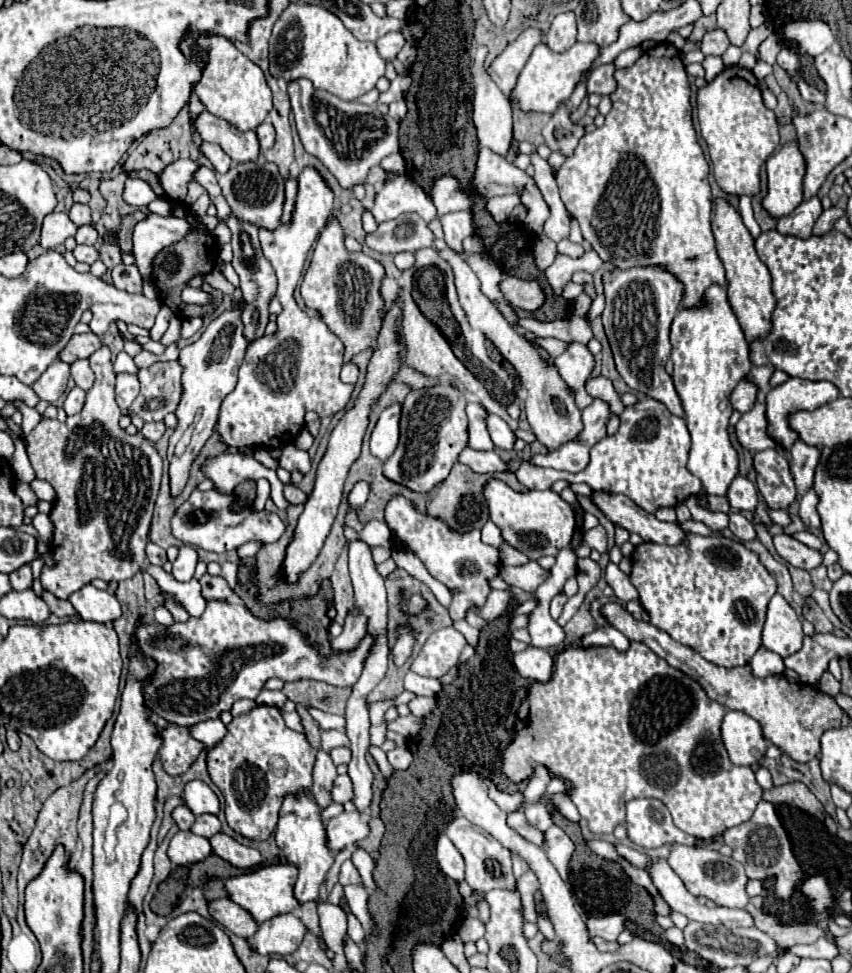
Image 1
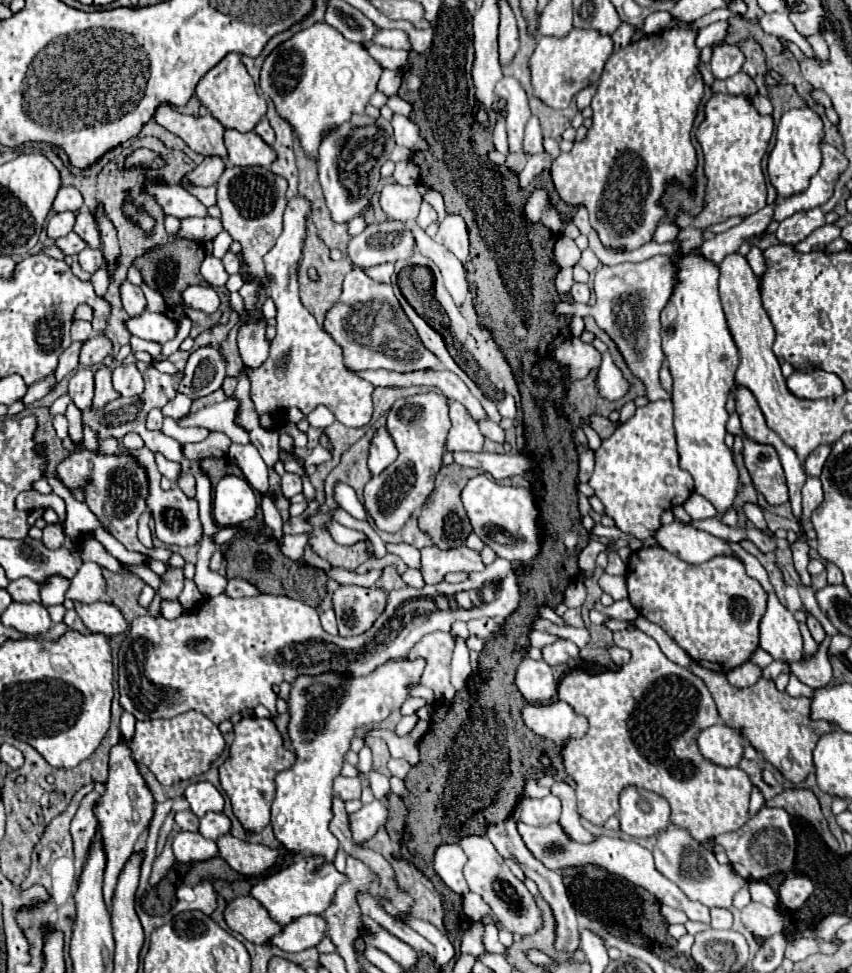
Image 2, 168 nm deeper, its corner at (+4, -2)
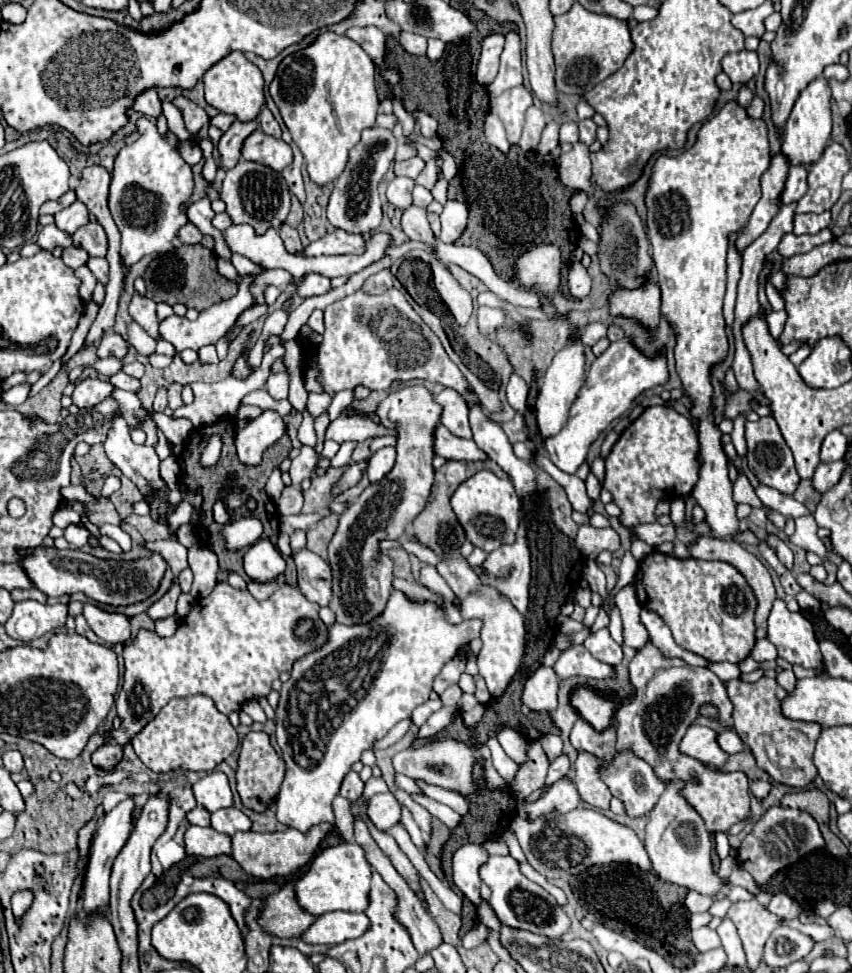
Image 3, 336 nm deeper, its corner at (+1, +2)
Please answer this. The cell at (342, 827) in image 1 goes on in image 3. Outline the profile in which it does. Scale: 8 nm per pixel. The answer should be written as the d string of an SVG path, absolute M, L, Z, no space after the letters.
M391 792L375 794L373 798L369 798L369 806L365 812L379 830L389 830L401 820L401 806Z

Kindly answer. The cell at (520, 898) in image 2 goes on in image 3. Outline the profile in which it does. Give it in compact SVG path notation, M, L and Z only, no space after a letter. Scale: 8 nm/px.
M491 856L489 862L481 866L481 878L491 888L489 904L493 906L503 924L543 934L547 938L561 938L571 928L571 920L557 904L557 900L539 884L525 878L519 870L519 864L511 856Z

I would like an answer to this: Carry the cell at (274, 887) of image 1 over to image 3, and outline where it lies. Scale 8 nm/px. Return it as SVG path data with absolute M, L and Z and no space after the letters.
M341 842L337 846L321 850L311 868L295 882L297 900L309 914L321 916L335 910L345 912L365 912L369 906L369 886L371 886L373 868L365 858L365 852L355 842Z

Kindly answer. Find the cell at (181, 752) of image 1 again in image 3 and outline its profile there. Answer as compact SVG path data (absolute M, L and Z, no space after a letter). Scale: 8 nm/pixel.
M209 696L173 698L161 712L133 738L139 760L153 772L169 772L175 768L193 772L211 772L239 744L239 736L229 718L221 714Z

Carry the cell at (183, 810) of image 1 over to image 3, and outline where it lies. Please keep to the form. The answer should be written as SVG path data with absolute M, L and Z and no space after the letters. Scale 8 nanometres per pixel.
M197 806L195 810L191 810L189 814L187 814L187 820L191 822L191 824L197 824L197 826L209 826L209 812L203 808L203 806Z

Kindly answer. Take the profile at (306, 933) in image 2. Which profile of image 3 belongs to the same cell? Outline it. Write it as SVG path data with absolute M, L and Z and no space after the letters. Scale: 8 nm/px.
M329 912L319 916L309 930L301 936L307 944L341 944L351 938L359 938L369 930L367 914L357 912Z

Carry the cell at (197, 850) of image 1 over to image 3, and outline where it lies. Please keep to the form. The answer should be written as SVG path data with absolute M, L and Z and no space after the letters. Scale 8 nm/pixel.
M189 826L189 830L185 832L185 848L187 854L205 856L205 858L231 854L231 836L221 834L213 828Z

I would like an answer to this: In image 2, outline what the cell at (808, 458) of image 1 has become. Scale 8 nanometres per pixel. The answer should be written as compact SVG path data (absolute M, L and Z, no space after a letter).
M826 444L826 446L818 446L818 448L804 460L806 474L808 474L808 476L820 476L822 466L824 466L828 454L830 454L830 446L828 446L828 444Z

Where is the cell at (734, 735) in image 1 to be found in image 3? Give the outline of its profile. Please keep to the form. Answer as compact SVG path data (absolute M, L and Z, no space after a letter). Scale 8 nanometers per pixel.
M689 726L687 734L679 742L679 750L685 756L691 756L703 764L709 766L723 766L729 758L727 752L723 752L717 744L717 732L705 726Z

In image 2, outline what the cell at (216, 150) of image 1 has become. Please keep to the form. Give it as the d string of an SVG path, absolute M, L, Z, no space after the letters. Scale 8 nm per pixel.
M164 104L156 110L156 122L172 134L180 136L194 152L202 156L218 154L218 158L226 158L226 148L222 142L224 126L210 114L196 118L184 116L176 112L172 106Z

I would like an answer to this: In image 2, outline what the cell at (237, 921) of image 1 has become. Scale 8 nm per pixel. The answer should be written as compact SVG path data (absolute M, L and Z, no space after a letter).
M250 896L234 898L226 904L222 914L226 924L252 944L266 944L268 938L282 930L282 926L270 920L268 912Z

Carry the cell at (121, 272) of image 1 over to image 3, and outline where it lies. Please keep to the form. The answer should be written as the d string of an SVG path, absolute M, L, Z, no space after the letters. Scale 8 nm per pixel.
M135 294L131 304L129 304L129 314L149 336L153 336L155 340L161 338L159 336L159 320L155 314L155 302L153 300Z

